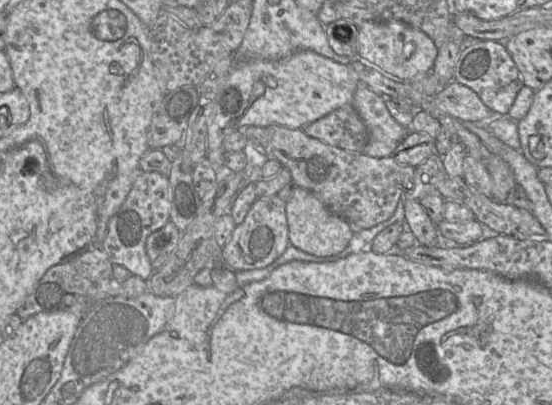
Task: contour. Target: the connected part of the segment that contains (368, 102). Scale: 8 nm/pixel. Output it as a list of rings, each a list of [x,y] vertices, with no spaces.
[[[359,85],[351,105],[368,132],[368,142],[362,153],[376,158],[390,156],[407,135],[407,130],[393,119],[382,96],[366,86]]]

